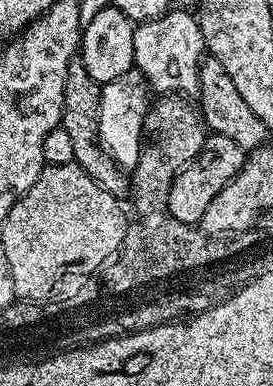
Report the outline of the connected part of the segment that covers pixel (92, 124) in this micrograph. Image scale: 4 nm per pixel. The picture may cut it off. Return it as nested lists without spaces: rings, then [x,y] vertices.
[[[76,58],[69,62],[69,70],[65,74],[65,102],[63,103],[63,119],[61,121],[62,130],[69,134],[70,141],[73,142],[74,163],[79,164],[109,194],[120,198],[126,197],[132,191],[132,177],[124,169],[116,164],[115,159],[99,145],[99,90],[100,85],[85,70],[82,59]]]

